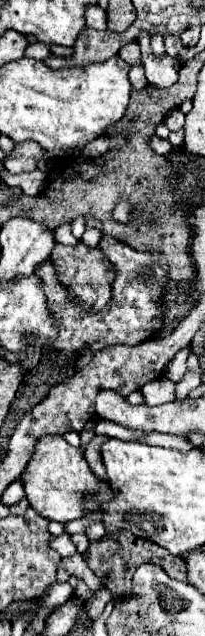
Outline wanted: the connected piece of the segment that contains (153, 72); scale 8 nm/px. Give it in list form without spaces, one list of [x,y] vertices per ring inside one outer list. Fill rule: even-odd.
[[[141,33],[138,45],[140,45],[140,51],[142,51],[142,63],[146,65],[144,73],[146,73],[148,85],[160,87],[160,89],[172,87],[178,81],[178,69],[181,67],[178,59],[167,54],[164,59],[154,57],[154,53],[150,51],[150,37],[146,33]]]

